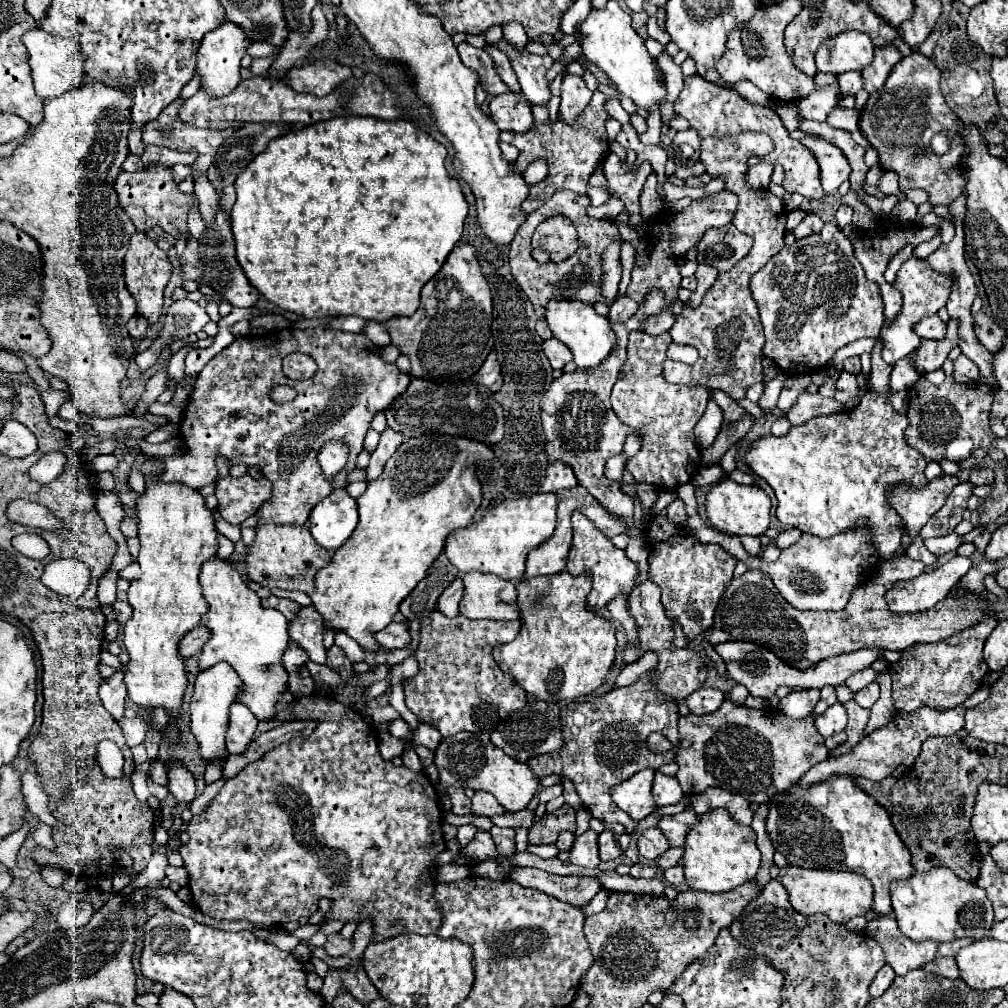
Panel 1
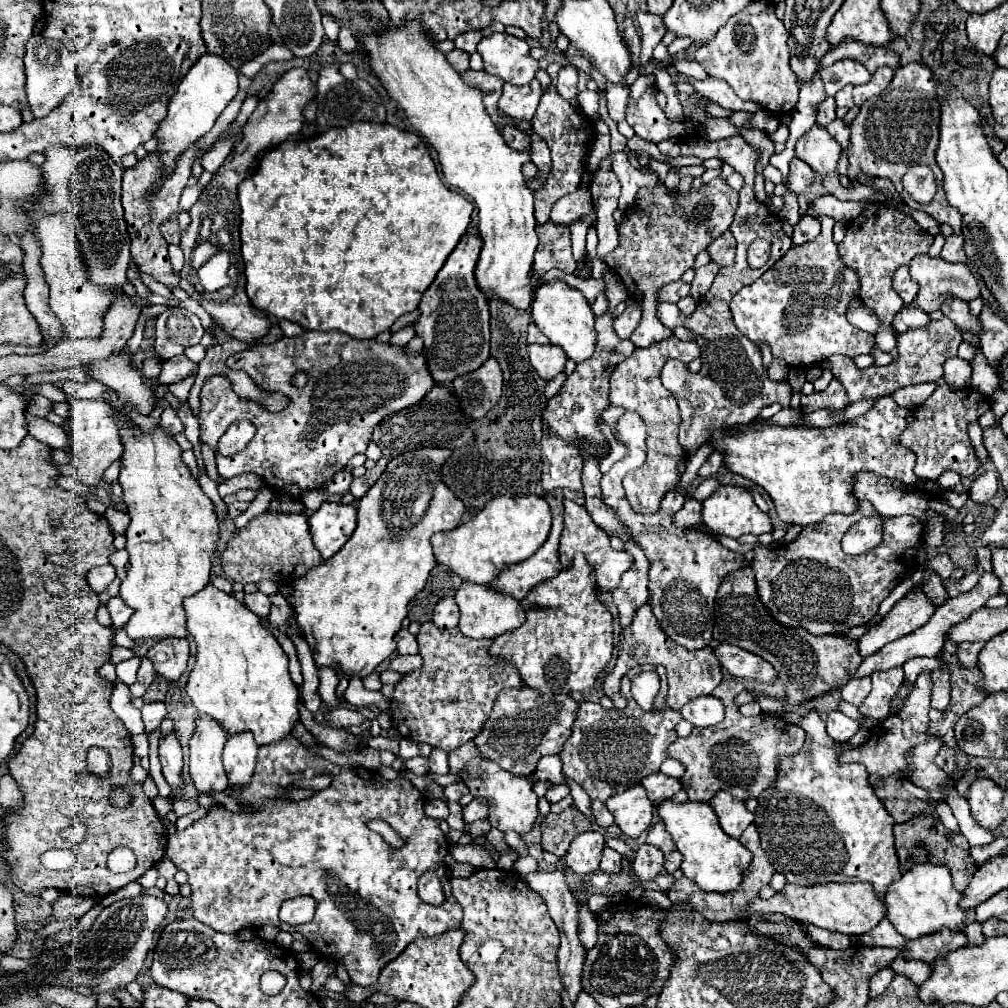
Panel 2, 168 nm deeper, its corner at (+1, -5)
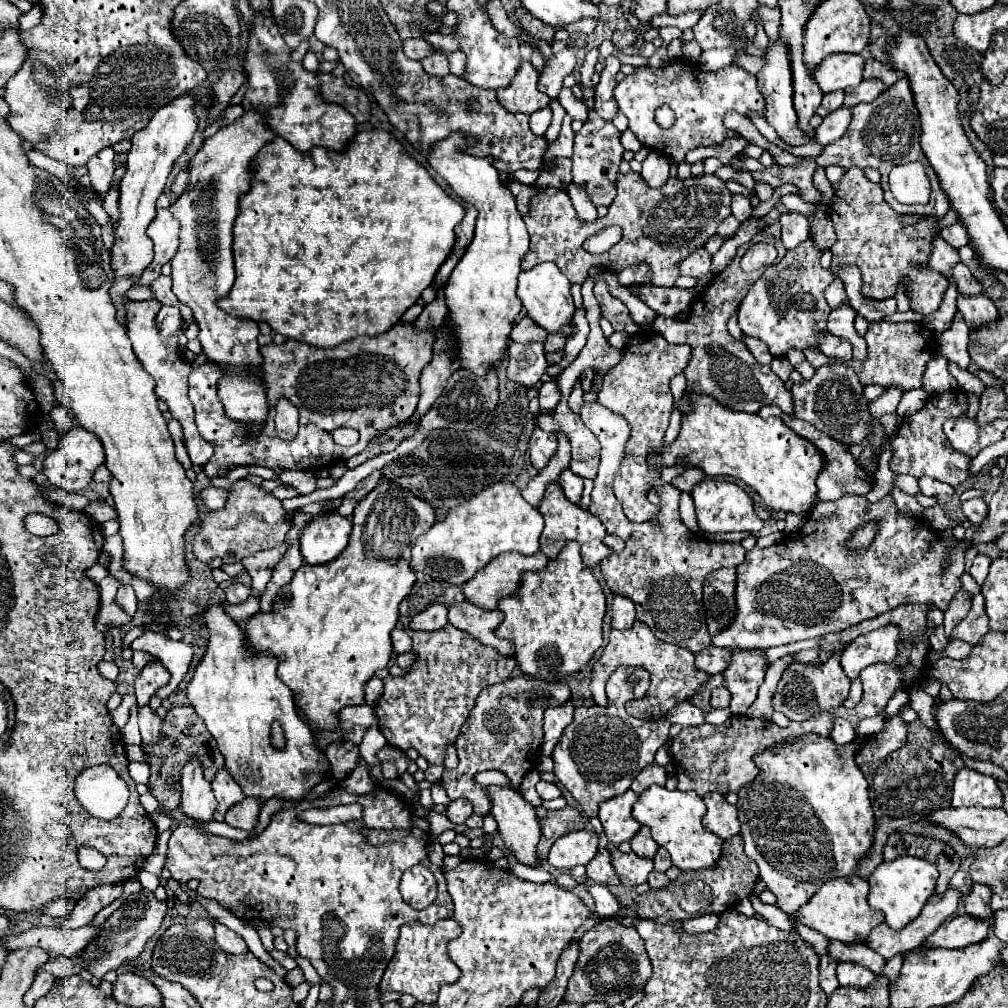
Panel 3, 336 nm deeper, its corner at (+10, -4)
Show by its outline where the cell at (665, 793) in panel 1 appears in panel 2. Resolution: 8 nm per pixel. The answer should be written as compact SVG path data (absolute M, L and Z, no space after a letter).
M657 772L657 774L651 774L651 776L643 778L641 784L645 786L647 796L653 804L659 804L661 800L673 798L681 790L681 782L677 778L665 776L663 772Z

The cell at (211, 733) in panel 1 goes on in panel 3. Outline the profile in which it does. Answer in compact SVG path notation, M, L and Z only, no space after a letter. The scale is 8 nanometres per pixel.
M194 759L182 769L182 799L180 811L198 823L208 823L214 819L216 801L210 783L202 775L202 765Z

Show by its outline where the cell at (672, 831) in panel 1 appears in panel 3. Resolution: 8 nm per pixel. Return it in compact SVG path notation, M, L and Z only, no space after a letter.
M640 827L640 831L632 837L630 841L630 847L632 851L638 855L638 857L644 857L644 859L652 859L656 849L658 849L658 843L652 839L648 827Z

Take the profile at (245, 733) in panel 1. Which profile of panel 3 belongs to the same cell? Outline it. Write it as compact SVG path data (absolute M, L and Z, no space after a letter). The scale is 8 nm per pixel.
M226 769L218 771L216 779L212 781L212 791L214 791L214 797L218 801L216 813L220 813L220 815L224 815L232 805L236 805L236 803L240 803L244 799L240 785L234 783L232 775Z

